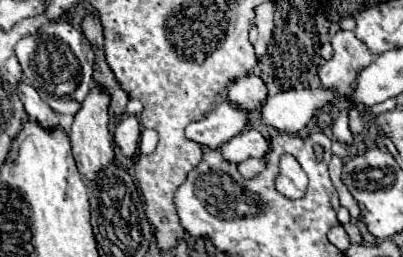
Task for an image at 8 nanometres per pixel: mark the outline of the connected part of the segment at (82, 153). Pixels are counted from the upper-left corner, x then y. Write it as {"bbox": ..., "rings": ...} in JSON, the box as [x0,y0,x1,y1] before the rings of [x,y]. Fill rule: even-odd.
{"bbox":[69,86,113,180],"rings":[[[93,86],[87,94],[87,98],[81,102],[81,108],[79,112],[75,114],[75,120],[73,120],[73,126],[71,126],[71,134],[69,134],[69,140],[71,140],[71,146],[73,146],[73,158],[77,162],[77,168],[79,172],[83,174],[85,180],[91,180],[95,178],[95,174],[103,168],[103,166],[109,166],[113,162],[113,138],[109,134],[109,114],[107,114],[107,108],[109,108],[109,102],[111,102],[111,96],[109,92],[103,88],[103,86]]]}

